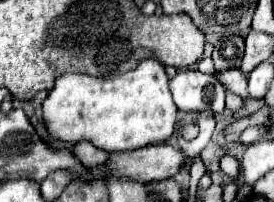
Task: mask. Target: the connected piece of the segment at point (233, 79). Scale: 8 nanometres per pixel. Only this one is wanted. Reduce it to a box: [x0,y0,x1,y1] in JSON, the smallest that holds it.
[220,70,248,98]

